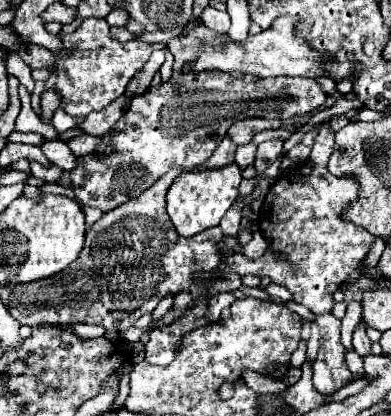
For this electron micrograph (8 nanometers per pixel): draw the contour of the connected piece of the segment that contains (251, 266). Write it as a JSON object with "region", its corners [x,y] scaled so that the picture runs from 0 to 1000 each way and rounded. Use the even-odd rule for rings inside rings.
{"region":[[[834,296],[813,310],[813,329],[793,368],[793,382],[808,392],[798,421],[762,416],[762,401],[726,411],[680,464],[675,493],[660,512],[660,546],[691,589],[670,618],[642,627],[616,611],[578,615],[552,642],[552,651],[506,656],[496,666],[501,675],[537,675],[578,656],[691,666],[701,680],[726,685],[742,704],[752,704],[757,728],[798,743],[824,800],[824,834],[798,877],[798,916],[803,935],[829,954],[854,950],[864,935],[890,925],[900,906],[880,868],[880,834],[870,825],[870,772],[844,757],[844,743],[854,733],[849,704],[870,695],[880,671],[921,637],[957,584],[957,570],[936,550],[921,550],[916,541],[900,541],[895,531],[880,531],[870,522],[880,493],[890,483],[905,483],[916,445],[910,435],[900,435],[900,425],[864,430],[839,416],[834,392],[849,373],[849,349],[854,320]]]}

